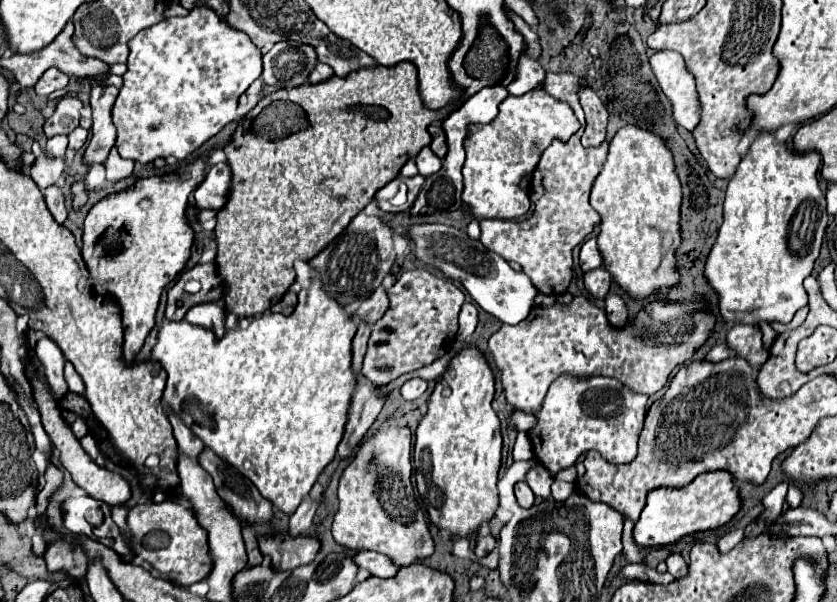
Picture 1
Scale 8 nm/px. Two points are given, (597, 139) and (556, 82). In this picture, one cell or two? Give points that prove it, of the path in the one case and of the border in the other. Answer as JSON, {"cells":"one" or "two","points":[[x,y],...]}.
{"cells":"two","points":[[585,126],[584,111],[582,105],[580,104],[579,93],[582,88],[590,88]]}

